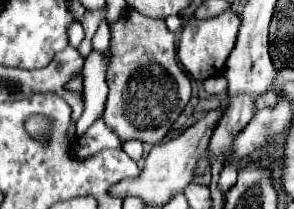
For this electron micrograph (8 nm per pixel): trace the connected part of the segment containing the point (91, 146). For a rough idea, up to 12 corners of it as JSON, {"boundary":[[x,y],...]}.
{"boundary":[[96,120],[76,142],[78,158],[102,148],[122,148],[102,120]]}

